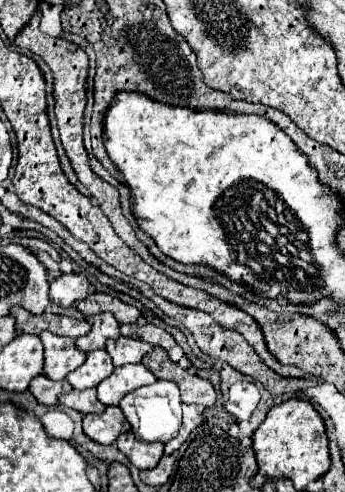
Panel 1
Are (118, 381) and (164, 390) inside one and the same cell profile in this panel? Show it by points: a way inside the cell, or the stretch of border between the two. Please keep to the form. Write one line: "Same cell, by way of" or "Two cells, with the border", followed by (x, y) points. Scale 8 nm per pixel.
Two cells, with the border (119, 406), (120, 401), (128, 393), (132, 393), (132, 391), (146, 385), (153, 385), (157, 380)

